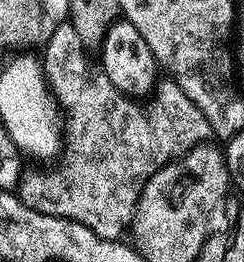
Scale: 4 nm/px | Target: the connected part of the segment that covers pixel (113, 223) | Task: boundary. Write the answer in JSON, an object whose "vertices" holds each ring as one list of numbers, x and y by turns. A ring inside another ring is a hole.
{"vertices":[[69,22,56,25,52,37,44,45,46,52,41,52,42,68,46,80,50,83,54,96,65,114,68,116,68,136,64,141,62,167,51,175,23,174,16,194,24,205,36,209,39,216,64,217,72,221,80,221,80,225,88,225,92,233,105,239,121,240,122,235,131,230,134,214,138,208,138,198,144,185,166,163,179,159,186,151,191,151,197,143,207,142,212,132,208,125,208,117,196,109,196,105,180,89,175,79,159,78,152,94,145,101,123,95,108,81,108,77,100,69,94,71,86,60,87,44,76,33]]}

